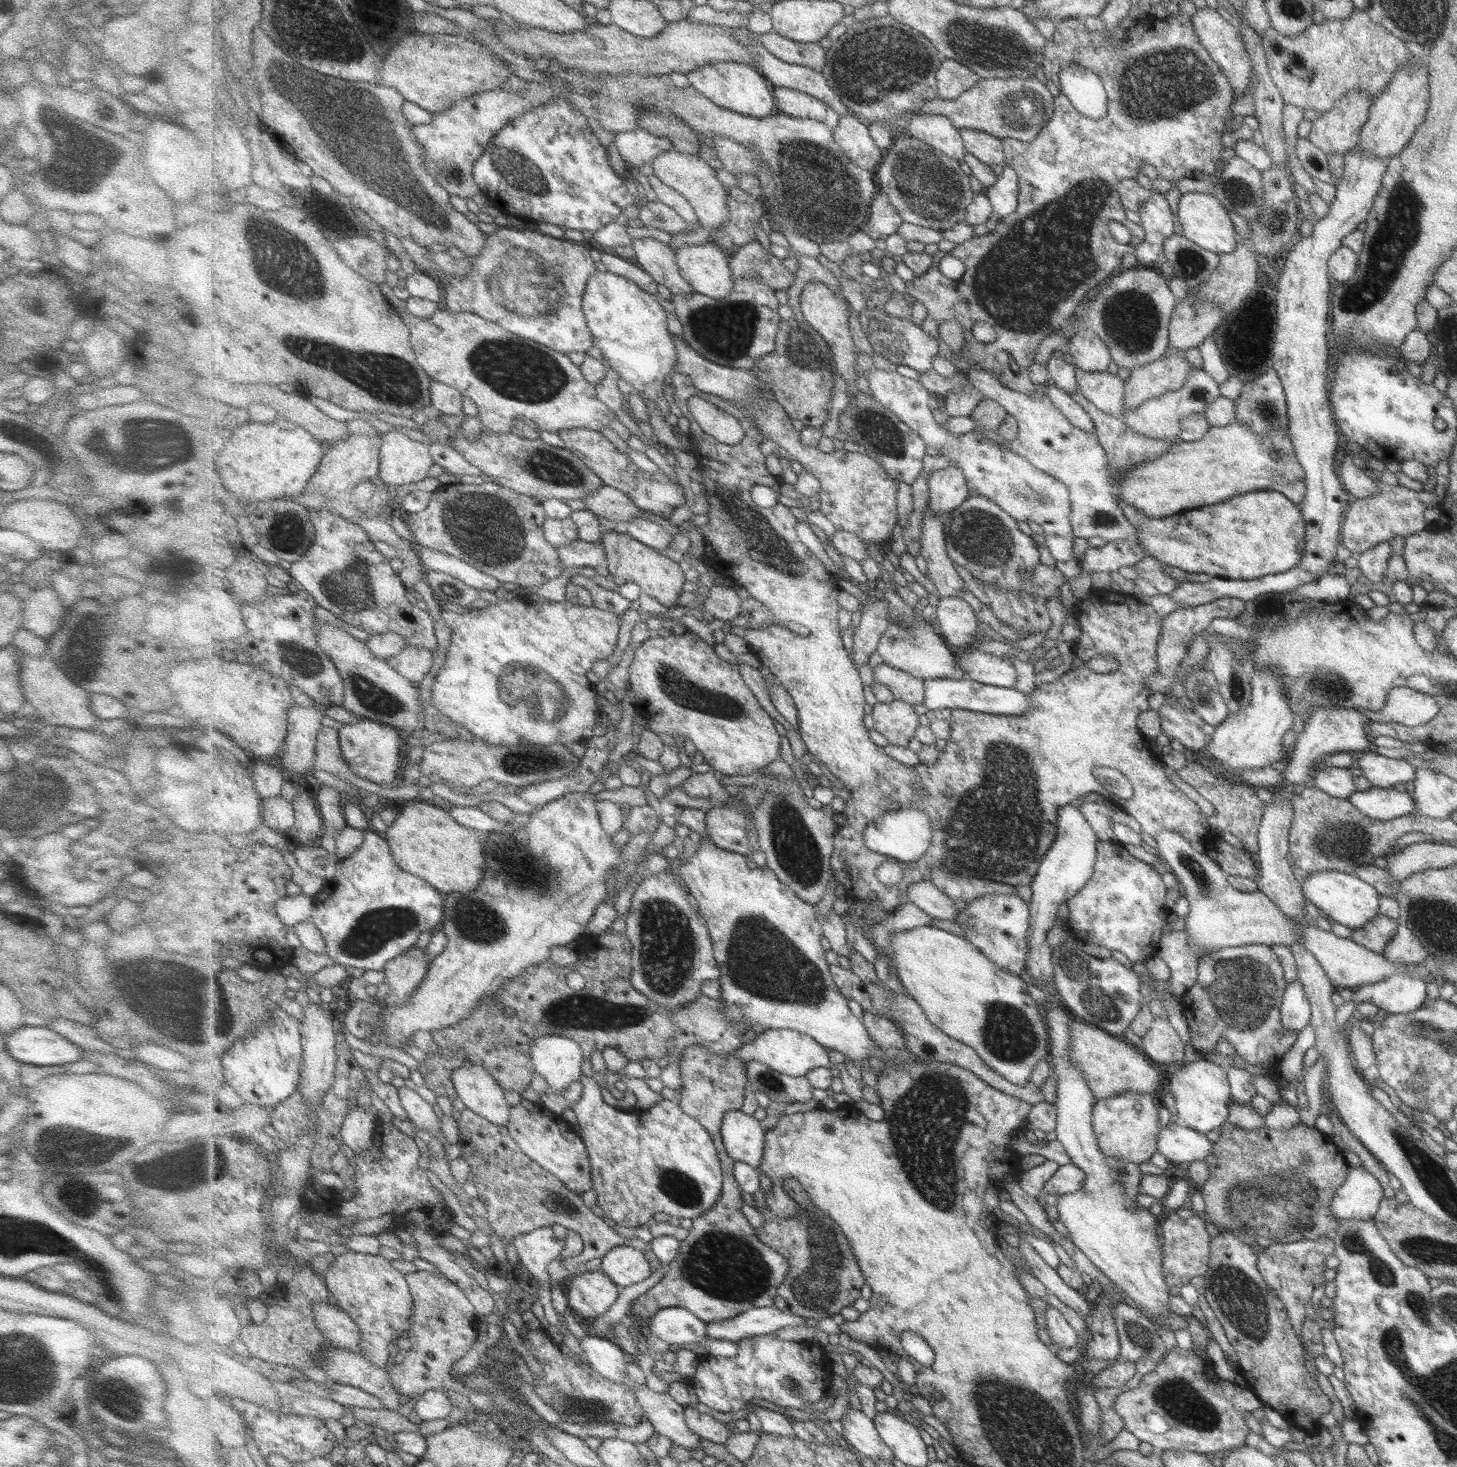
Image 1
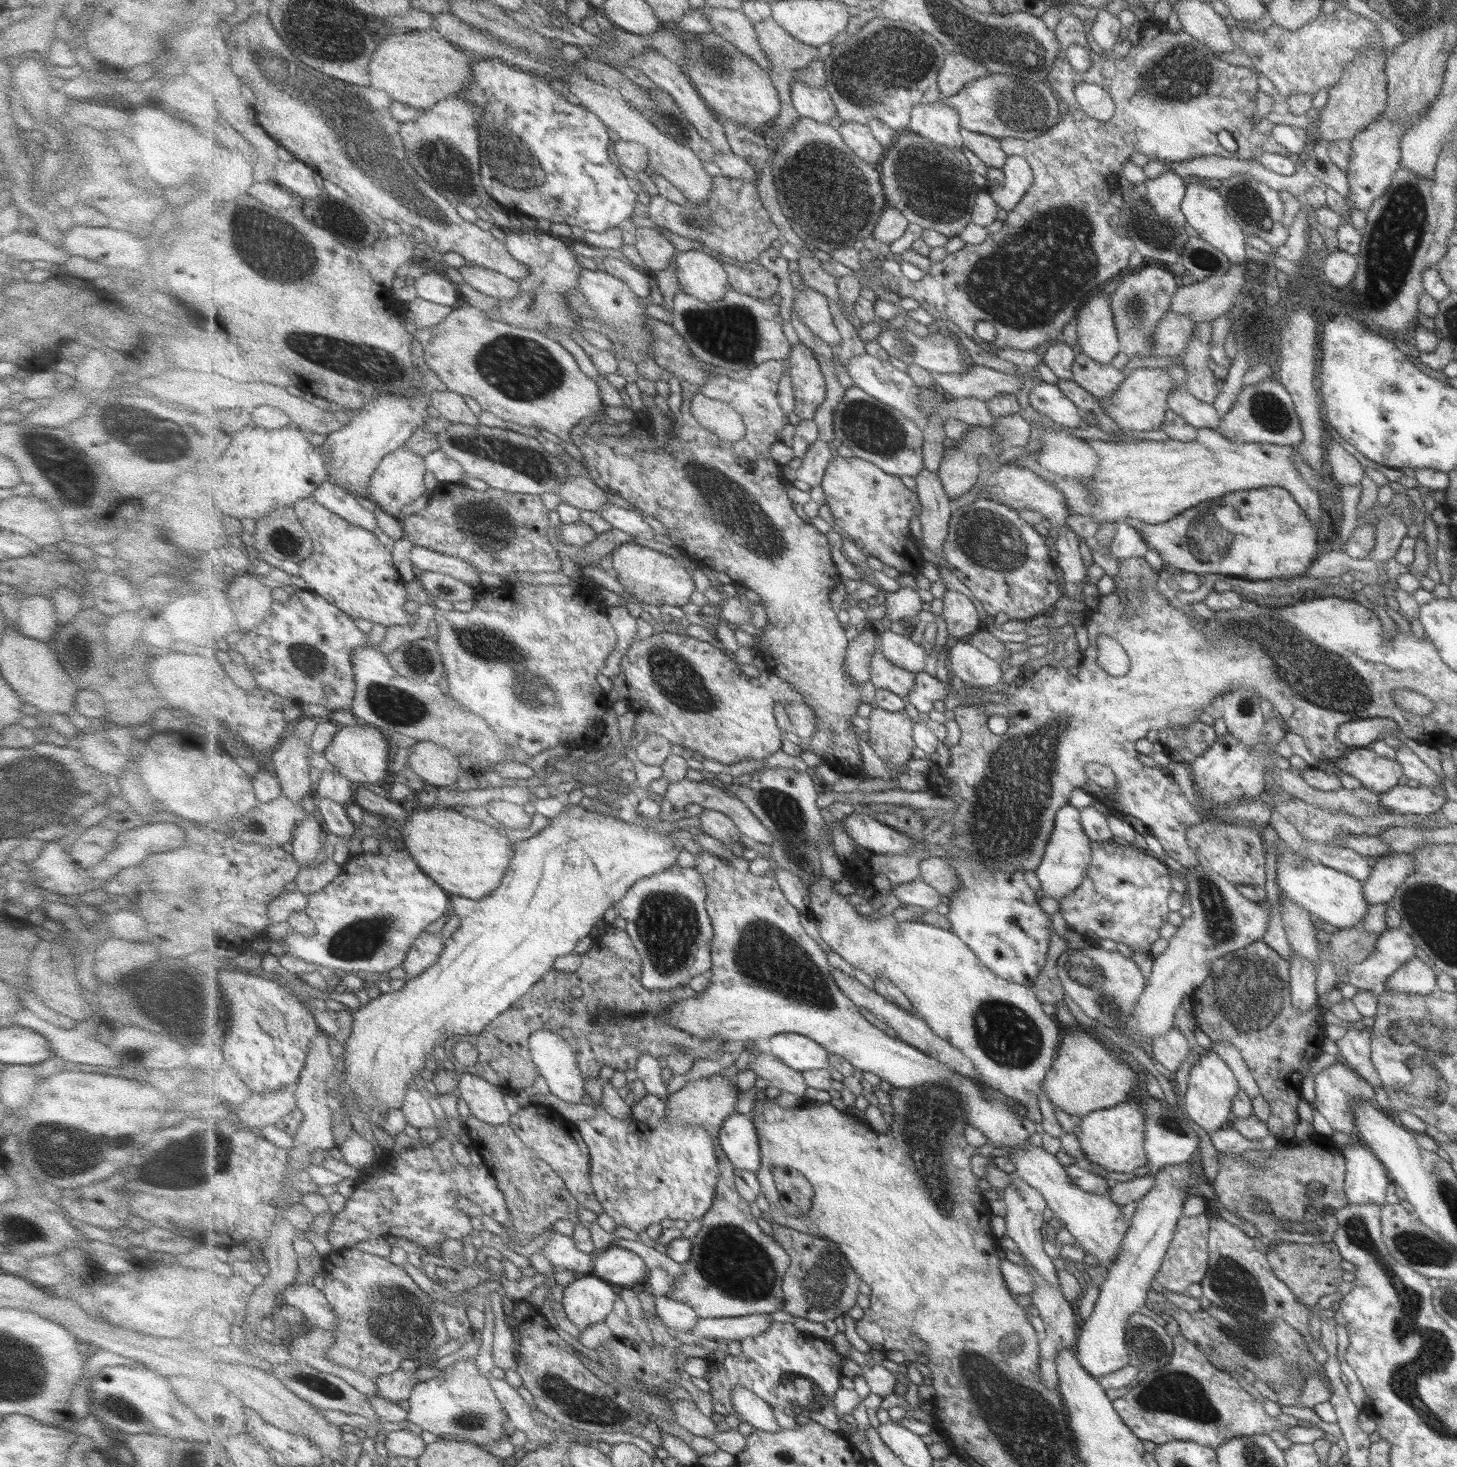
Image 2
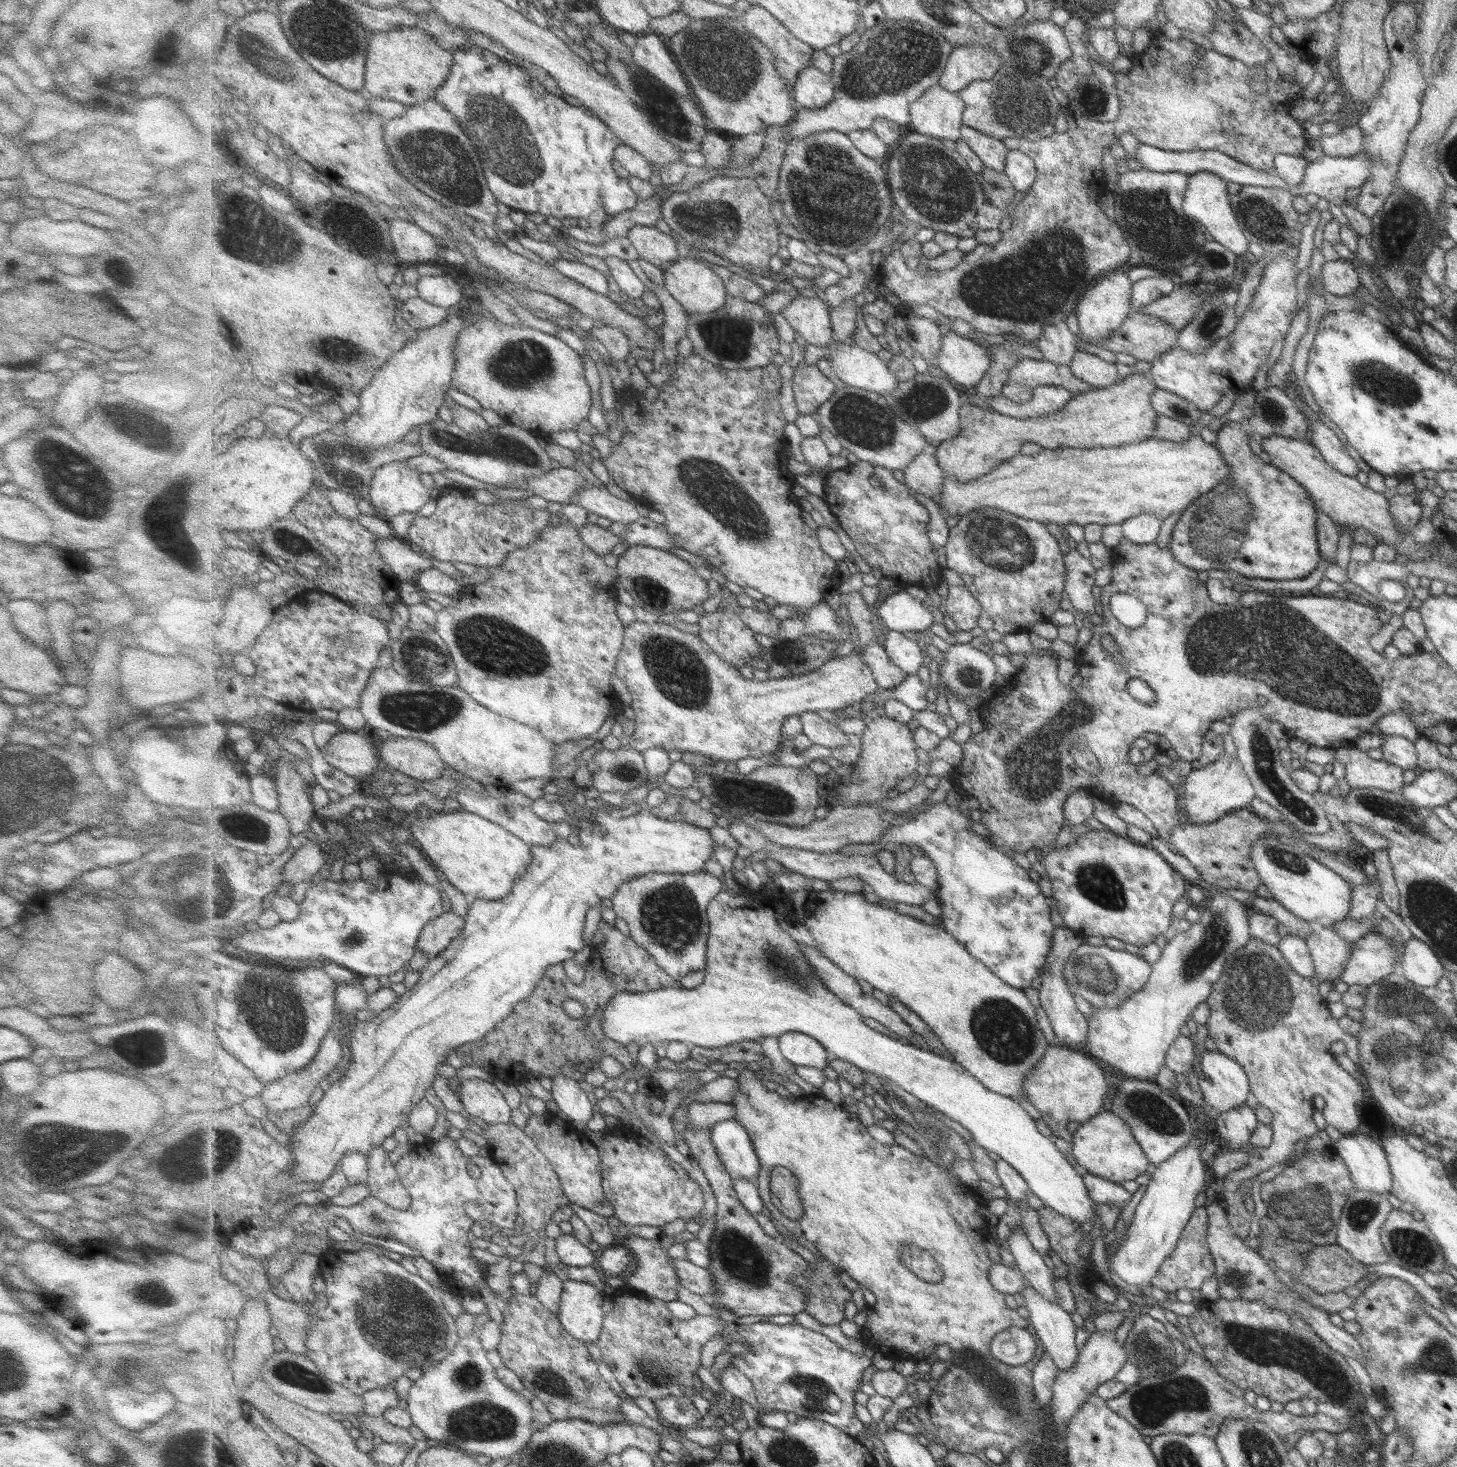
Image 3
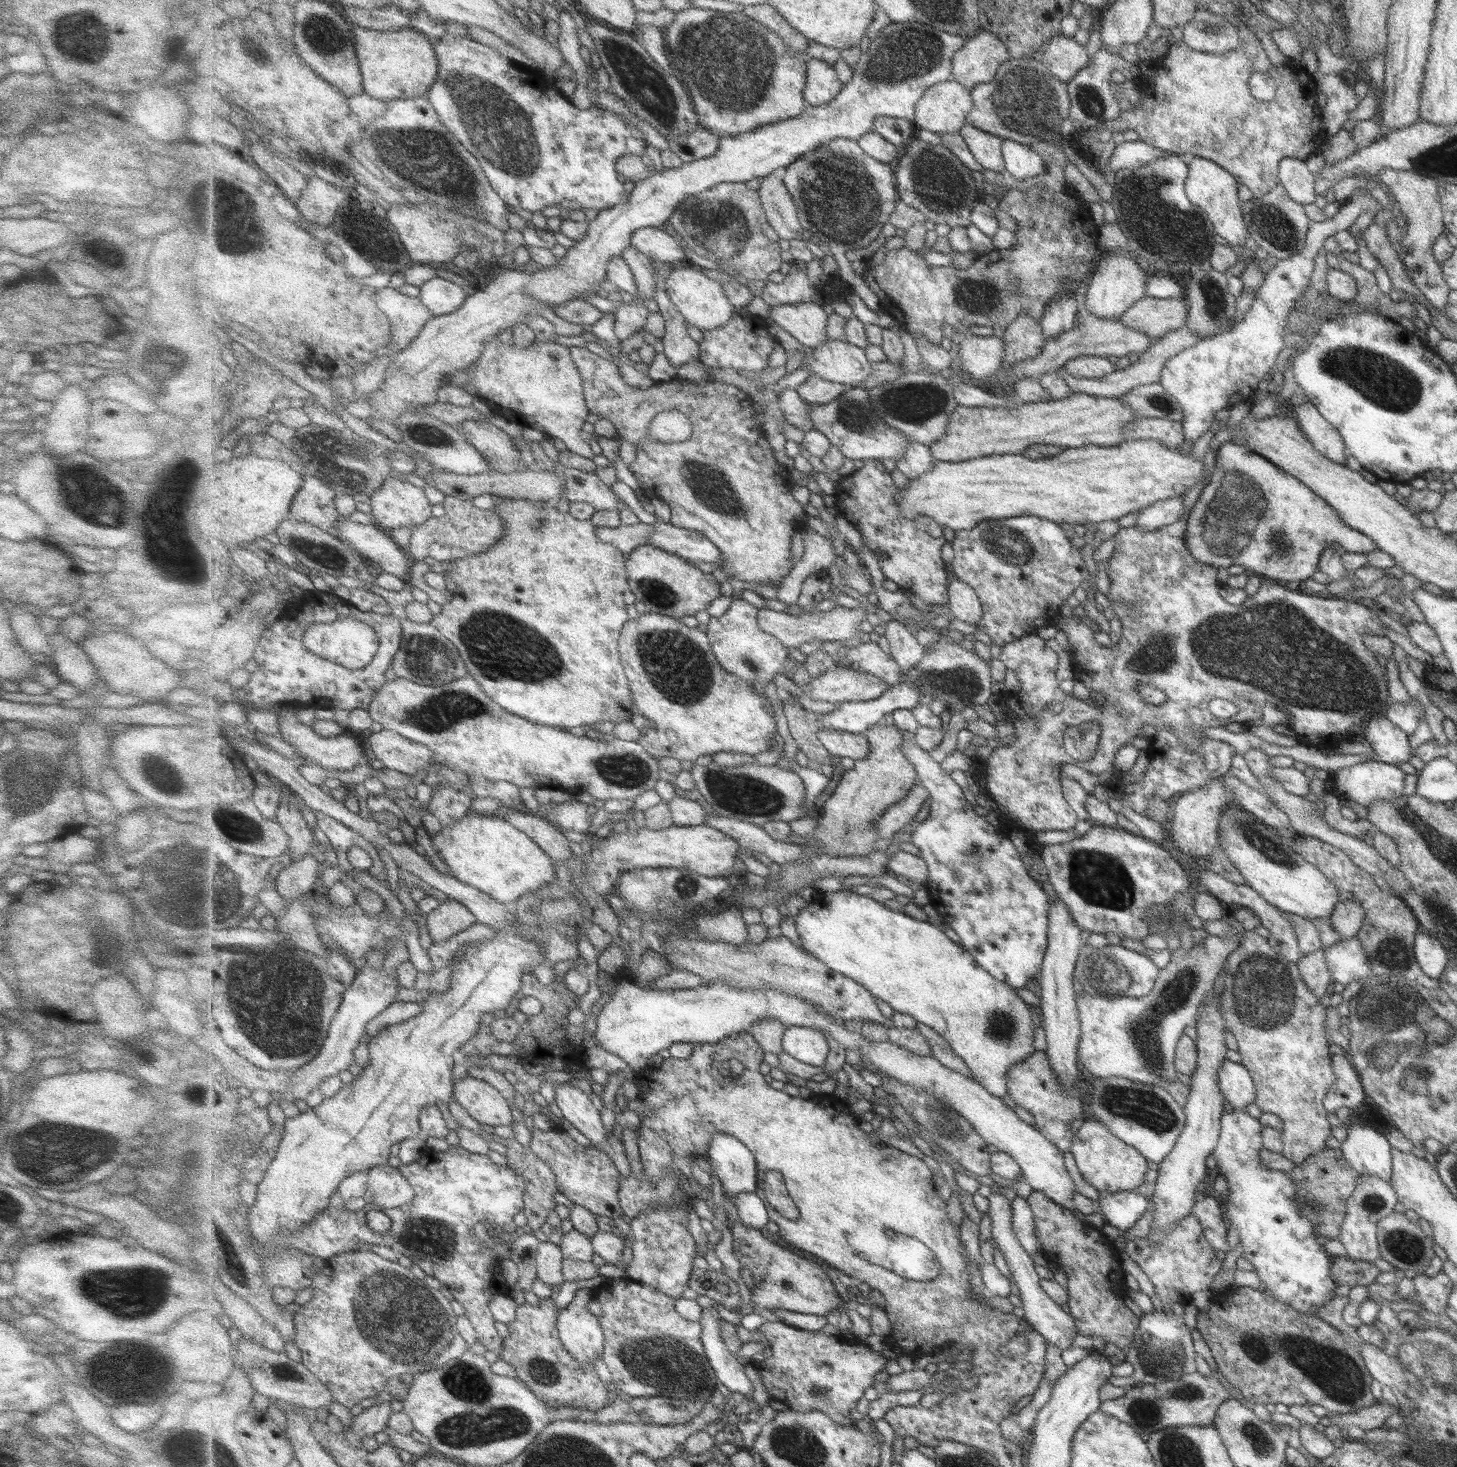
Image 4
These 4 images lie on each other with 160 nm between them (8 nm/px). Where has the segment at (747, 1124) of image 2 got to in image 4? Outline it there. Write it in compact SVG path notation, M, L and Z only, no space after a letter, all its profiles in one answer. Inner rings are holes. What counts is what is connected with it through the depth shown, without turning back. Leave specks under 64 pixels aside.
M713 1132L708 1157L723 1192L734 1198L742 1192L759 1191L758 1160L754 1152L734 1135Z

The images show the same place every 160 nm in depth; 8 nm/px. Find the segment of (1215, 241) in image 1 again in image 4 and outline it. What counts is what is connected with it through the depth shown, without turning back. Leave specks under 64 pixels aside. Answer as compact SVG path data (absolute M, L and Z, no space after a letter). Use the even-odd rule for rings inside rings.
M1194 157L1188 164L1187 176L1184 181L1184 194L1191 206L1201 210L1209 222L1213 224L1213 230L1217 232L1230 247L1243 246L1248 237L1245 223L1241 214L1241 203L1237 198L1237 182L1231 174L1213 162L1203 158Z

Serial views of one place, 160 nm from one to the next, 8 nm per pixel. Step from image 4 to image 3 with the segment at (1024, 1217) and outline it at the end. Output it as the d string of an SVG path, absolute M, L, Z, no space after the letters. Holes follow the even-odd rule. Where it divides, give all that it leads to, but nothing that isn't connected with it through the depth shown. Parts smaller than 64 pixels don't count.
M1015 1230L1008 1238L1006 1246L1014 1257L1015 1267L1027 1282L1031 1283L1041 1296L1058 1303L1054 1287L1057 1277L1053 1275L1052 1268L1045 1264L1044 1257L1033 1248L1025 1230Z

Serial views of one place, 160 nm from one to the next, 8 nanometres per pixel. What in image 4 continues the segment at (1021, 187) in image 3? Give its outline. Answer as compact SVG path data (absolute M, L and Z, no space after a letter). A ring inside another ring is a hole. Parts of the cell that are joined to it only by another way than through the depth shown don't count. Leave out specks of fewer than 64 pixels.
M1005 141L1002 152L1004 154L1005 169L1017 180L1038 177L1043 179L1048 172L1047 163L1029 145L1019 142Z

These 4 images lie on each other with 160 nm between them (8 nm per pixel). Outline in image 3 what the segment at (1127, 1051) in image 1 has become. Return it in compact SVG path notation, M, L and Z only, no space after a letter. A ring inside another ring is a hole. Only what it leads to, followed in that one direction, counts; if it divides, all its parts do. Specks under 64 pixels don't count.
M1051 1045L1033 1074L1026 1080L1029 1105L1055 1138L1072 1143L1074 1134L1067 1130L1069 1122L1083 1124L1103 1112L1107 1100L1107 1076L1093 1055L1082 1050Z

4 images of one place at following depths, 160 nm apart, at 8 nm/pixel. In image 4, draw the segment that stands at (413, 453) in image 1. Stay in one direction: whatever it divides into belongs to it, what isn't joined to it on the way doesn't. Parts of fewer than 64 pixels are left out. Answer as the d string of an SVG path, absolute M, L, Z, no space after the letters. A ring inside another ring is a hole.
M387 477L383 486L371 495L369 504L375 525L386 532L402 526L412 529L432 517L433 505L427 498L425 490L410 484L406 479L401 481L395 477Z

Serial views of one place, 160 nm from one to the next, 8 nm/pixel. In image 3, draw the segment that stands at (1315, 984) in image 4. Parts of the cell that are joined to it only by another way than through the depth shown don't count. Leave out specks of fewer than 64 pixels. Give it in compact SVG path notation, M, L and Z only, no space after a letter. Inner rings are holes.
M1315 927L1313 932L1304 938L1304 942L1314 977L1319 982L1336 981L1342 964L1349 956L1352 943L1340 940L1330 927Z

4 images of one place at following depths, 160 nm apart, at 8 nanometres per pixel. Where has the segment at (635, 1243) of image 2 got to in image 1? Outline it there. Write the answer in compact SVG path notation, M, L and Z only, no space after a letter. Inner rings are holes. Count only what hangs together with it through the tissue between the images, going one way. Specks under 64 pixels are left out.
M469 1109L461 1112L457 1123L458 1144L462 1151L460 1157L469 1162L471 1172L475 1175L471 1179L479 1194L478 1198L481 1198L487 1208L485 1219L491 1226L492 1233L505 1245L513 1245L517 1237L542 1227L565 1226L581 1236L585 1243L581 1254L560 1260L569 1276L576 1277L584 1271L585 1262L591 1262L595 1258L602 1259L616 1246L629 1244L625 1236L617 1234L605 1220L593 1214L580 1194L569 1190L562 1179L527 1156L511 1138L505 1126L497 1126Z

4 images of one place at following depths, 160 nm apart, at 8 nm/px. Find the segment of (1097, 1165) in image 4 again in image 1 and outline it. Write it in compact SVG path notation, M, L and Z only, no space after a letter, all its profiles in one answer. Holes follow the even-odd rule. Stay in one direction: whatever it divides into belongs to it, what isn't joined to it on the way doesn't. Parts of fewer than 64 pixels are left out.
M1124 1093L1099 1101L1094 1108L1094 1130L1098 1135L1099 1147L1115 1161L1141 1165L1150 1161L1158 1140L1157 1102L1146 1094Z

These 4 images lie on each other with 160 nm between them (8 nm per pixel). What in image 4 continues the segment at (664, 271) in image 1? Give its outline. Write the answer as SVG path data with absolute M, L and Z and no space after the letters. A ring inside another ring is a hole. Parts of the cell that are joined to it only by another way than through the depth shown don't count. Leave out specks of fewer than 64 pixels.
M645 227L636 230L632 236L632 247L655 262L673 266L687 262L687 250L681 247L679 239L657 228Z

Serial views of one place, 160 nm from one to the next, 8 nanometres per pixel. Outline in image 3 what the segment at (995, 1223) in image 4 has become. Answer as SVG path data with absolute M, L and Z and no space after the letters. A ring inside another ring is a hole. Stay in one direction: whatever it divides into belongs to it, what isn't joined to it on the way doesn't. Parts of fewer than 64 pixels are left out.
M1027 1280L1021 1294L1024 1297L1025 1307L1028 1310L1028 1319L1035 1329L1035 1335L1051 1358L1053 1358L1058 1369L1065 1371L1069 1370L1071 1366L1075 1366L1080 1353L1079 1346L1075 1342L1079 1324L1073 1322L1071 1313L1067 1312L1059 1303L1051 1302L1048 1298L1041 1296Z

